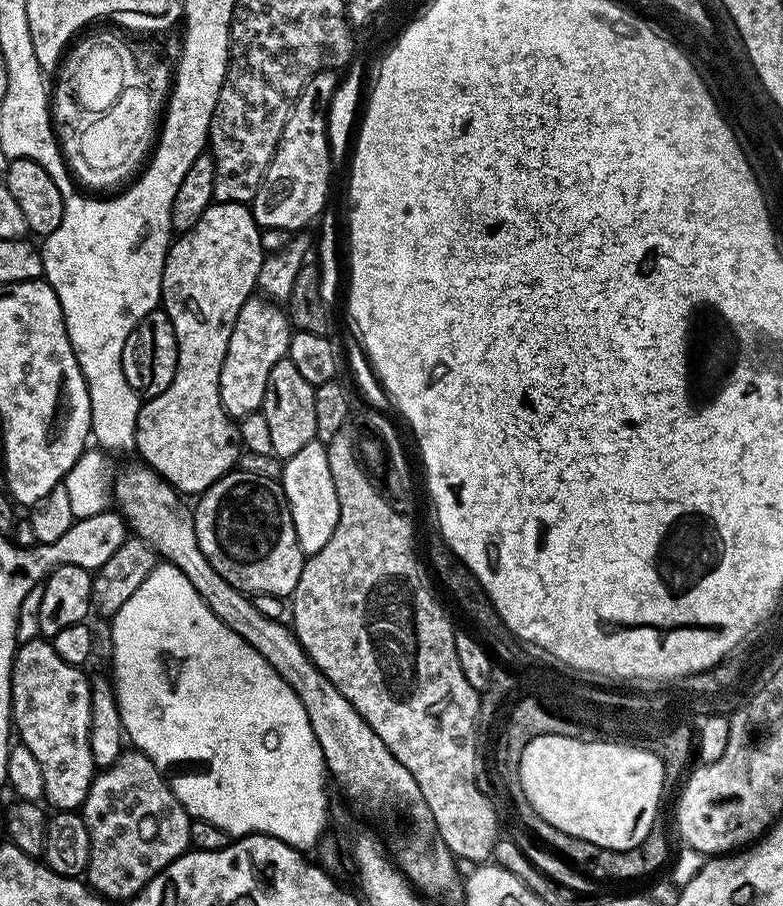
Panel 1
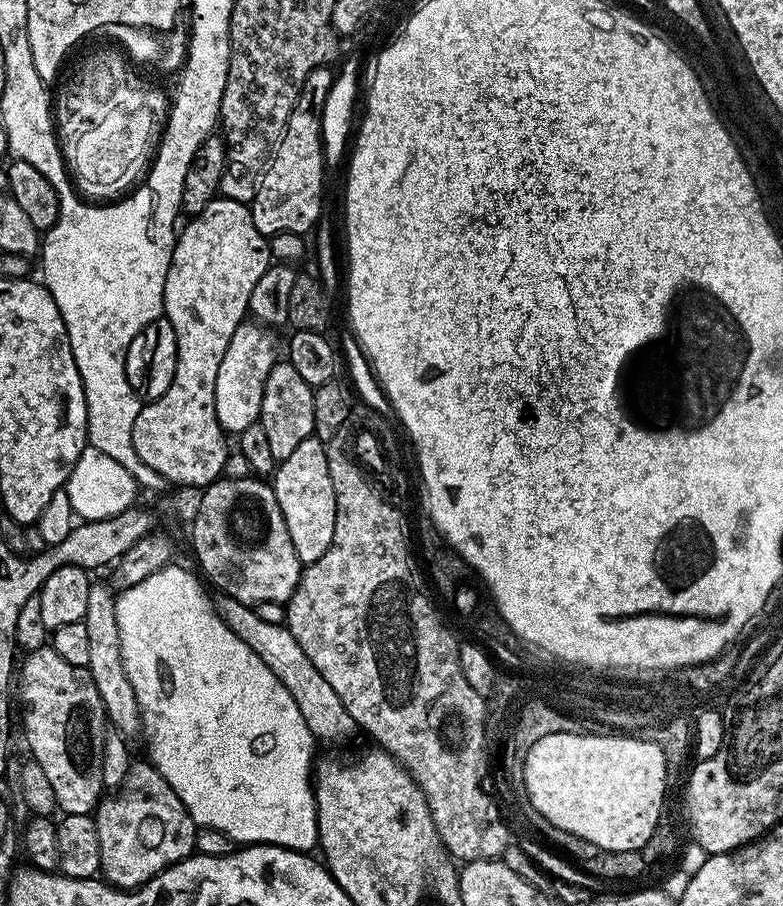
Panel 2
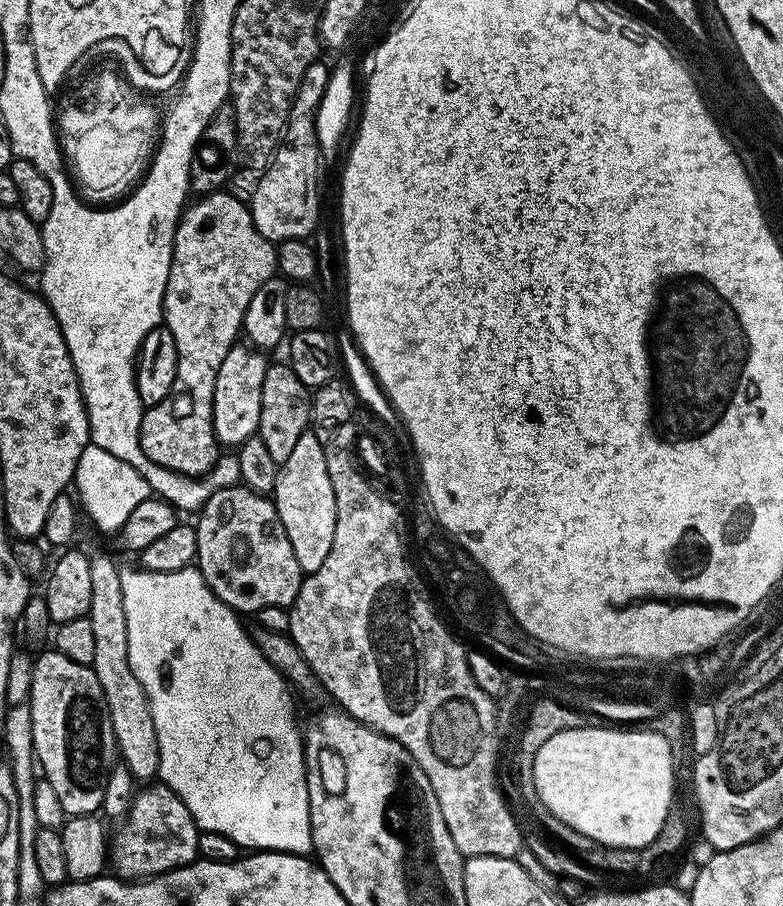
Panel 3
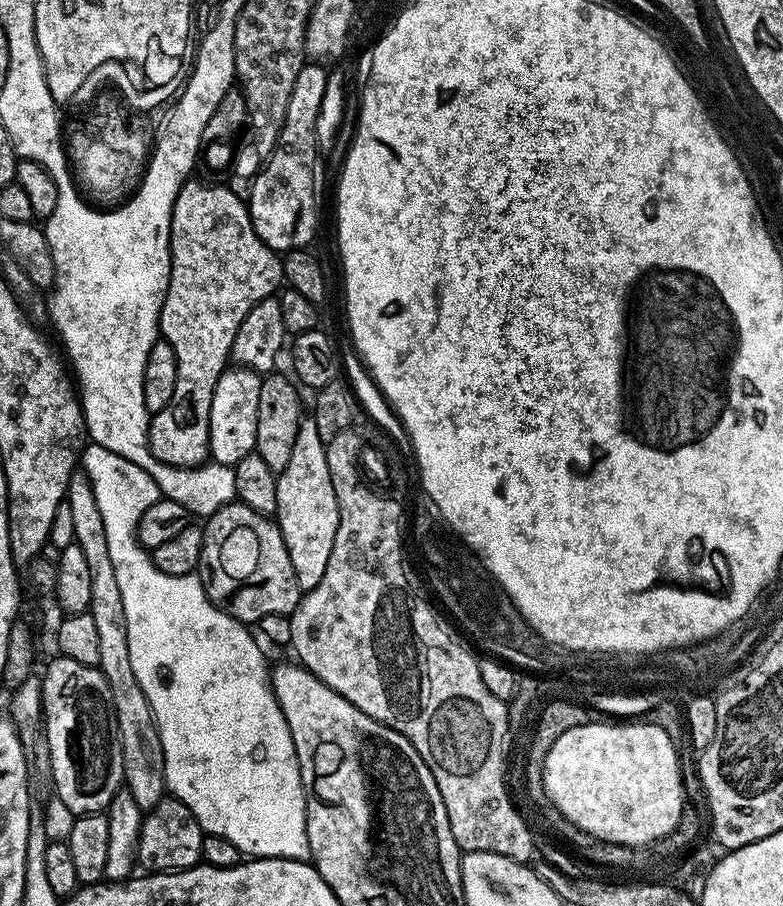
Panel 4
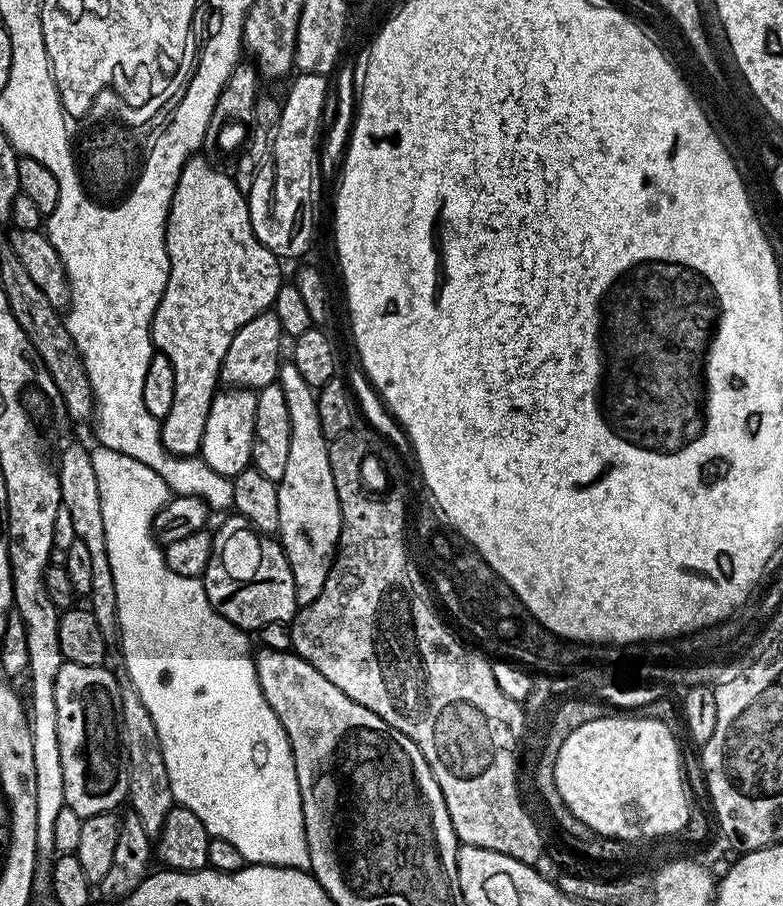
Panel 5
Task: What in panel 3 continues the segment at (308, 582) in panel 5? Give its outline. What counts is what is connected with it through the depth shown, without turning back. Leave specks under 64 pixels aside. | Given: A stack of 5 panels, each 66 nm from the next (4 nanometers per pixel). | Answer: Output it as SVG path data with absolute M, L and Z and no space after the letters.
M311 430L304 433L302 456L304 452L304 504L276 504L278 514L282 518L282 526L286 526L286 538L290 538L290 546L294 546L294 558L298 558L301 573L322 570L322 562L326 562L326 554L330 554L330 546L334 542L334 489L330 486L330 474L326 474L326 458L324 445L314 438Z

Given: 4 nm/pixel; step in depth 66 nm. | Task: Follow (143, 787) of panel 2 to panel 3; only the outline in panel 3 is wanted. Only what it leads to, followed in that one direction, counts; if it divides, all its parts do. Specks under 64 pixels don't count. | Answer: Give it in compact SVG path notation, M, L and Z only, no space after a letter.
M162 782L149 783L137 791L119 828L120 832L113 831L110 836L110 868L117 877L129 882L173 872L197 859L200 832L194 818L178 794Z

